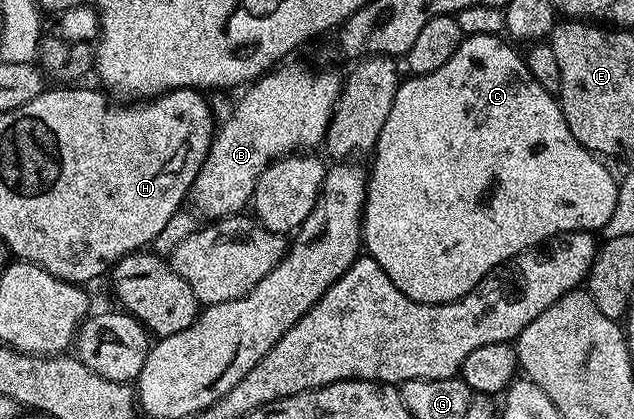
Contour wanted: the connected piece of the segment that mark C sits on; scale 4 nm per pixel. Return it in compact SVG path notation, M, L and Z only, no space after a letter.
M470 34L461 41L458 51L454 51L454 55L450 55L450 59L446 59L446 63L438 67L438 71L417 73L401 80L394 95L394 107L390 107L390 116L382 127L382 135L378 135L364 200L362 245L367 256L373 257L378 267L382 267L386 275L390 275L390 283L394 283L394 287L398 287L402 295L418 303L441 305L465 297L489 271L497 269L504 261L522 251L533 249L535 245L543 245L561 233L592 233L603 230L618 206L617 178L612 178L611 171L603 165L605 162L597 154L582 147L582 143L578 143L578 139L570 135L570 131L564 127L559 100L548 93L542 83L533 79L527 60L521 54L519 57L507 43L509 44L500 35Z

